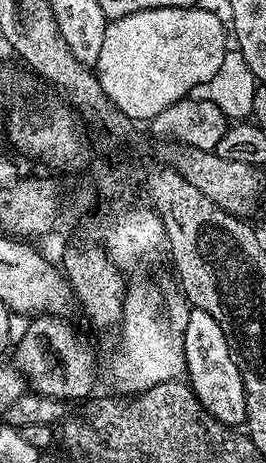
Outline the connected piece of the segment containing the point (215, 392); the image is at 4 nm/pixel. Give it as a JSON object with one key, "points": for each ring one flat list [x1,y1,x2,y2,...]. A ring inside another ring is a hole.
{"points":[[192,308,184,321,184,370,187,383,192,385,192,392,200,400,200,405,215,420,229,426,245,423,246,396,240,371,228,347,228,340,222,334,222,326,218,326,206,310]]}

